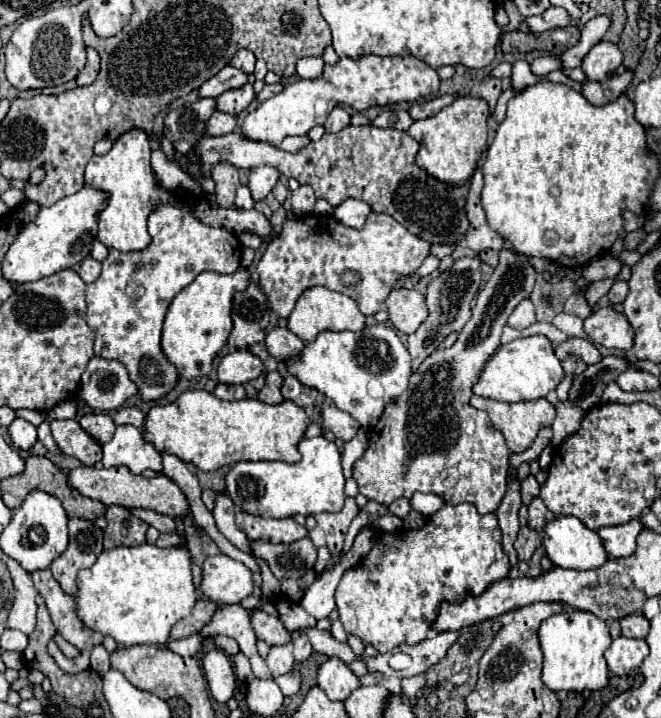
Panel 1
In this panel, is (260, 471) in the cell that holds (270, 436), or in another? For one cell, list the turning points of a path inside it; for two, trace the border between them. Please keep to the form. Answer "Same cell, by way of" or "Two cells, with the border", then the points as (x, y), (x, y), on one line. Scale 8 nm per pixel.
Two cells, with the border (230, 466), (241, 461), (281, 460), (289, 463), (299, 462), (301, 454), (298, 446), (305, 437)

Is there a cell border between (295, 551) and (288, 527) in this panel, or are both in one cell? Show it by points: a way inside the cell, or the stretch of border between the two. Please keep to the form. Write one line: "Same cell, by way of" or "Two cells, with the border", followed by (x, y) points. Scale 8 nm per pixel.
Two cells, with the border (249, 539), (263, 540), (266, 542), (273, 542), (276, 544), (289, 544), (290, 542), (296, 542), (296, 540), (301, 540), (302, 538), (308, 537)

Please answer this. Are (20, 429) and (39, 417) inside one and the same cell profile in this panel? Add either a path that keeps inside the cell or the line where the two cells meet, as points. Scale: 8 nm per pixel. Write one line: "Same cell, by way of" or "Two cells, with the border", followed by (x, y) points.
Two cells, with the border (17, 418), (23, 418), (23, 420), (27, 420), (27, 422), (30, 422), (31, 424), (33, 424), (33, 426), (35, 426), (35, 428), (37, 428)

